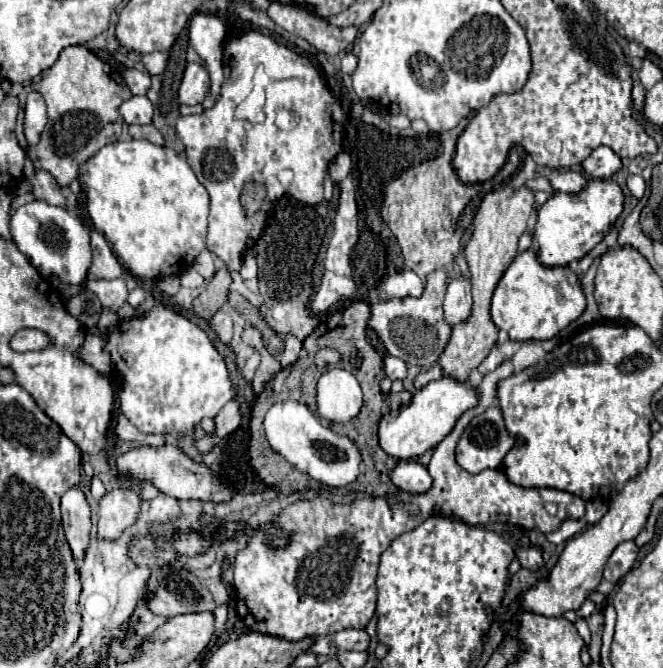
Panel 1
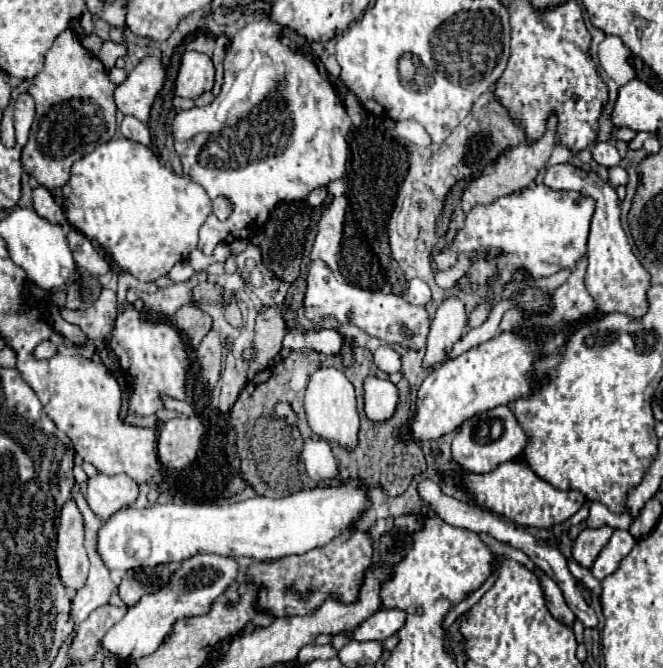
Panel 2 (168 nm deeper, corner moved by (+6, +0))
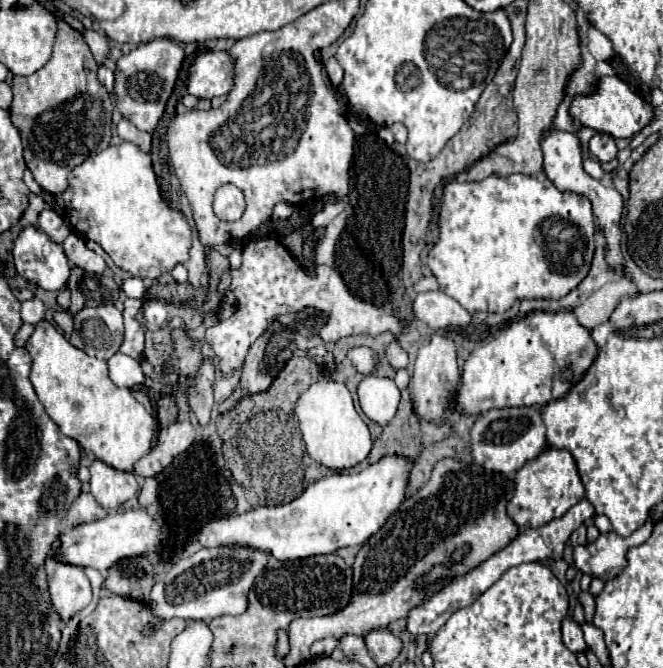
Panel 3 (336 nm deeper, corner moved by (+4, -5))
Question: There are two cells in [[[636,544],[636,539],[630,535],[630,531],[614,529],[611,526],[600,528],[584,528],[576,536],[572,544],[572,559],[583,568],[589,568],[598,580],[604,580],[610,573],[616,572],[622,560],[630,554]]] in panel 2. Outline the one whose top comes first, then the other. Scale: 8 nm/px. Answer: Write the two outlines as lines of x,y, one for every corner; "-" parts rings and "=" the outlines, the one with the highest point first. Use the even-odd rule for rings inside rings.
611,526
584,528
572,544
572,559
583,568
592,568
595,558
606,547
614,530
=
615,529
608,544
600,551
589,570
598,580
604,580
610,573
618,570
619,564
630,554
635,544
636,539
630,535
630,531

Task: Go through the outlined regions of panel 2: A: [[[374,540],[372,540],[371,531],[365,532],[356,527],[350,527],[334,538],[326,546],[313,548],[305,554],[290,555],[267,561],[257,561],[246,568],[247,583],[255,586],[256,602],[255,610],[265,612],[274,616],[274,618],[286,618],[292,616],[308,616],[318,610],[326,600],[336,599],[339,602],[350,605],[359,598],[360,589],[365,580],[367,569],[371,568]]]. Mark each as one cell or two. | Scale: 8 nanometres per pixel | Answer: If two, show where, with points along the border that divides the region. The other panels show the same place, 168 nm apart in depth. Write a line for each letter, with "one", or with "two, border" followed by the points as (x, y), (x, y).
A: one

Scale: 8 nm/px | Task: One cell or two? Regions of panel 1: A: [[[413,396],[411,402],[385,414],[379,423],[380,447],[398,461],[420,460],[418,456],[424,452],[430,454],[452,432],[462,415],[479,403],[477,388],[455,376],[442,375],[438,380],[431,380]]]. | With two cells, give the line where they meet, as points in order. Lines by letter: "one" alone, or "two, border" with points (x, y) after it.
A: one

